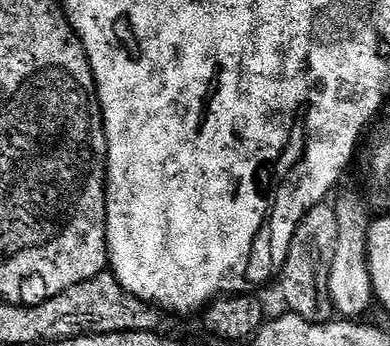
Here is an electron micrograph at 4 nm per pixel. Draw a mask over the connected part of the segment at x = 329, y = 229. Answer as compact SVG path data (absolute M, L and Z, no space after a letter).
M328 202L318 203L297 226L297 232L293 234L293 241L289 244L289 256L281 269L279 282L285 290L285 299L289 302L288 310L312 323L328 323L335 315L328 279L331 277L338 238L339 219L335 207Z

